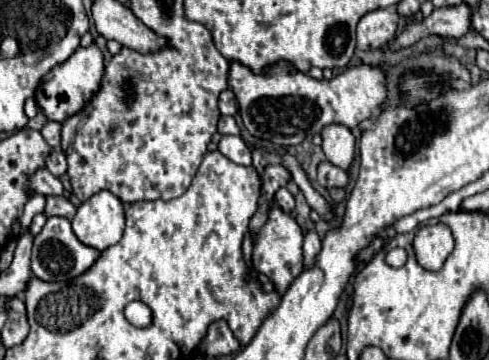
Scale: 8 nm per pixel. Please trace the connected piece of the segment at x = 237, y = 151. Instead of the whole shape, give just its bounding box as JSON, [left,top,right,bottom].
[219,136,251,166]

